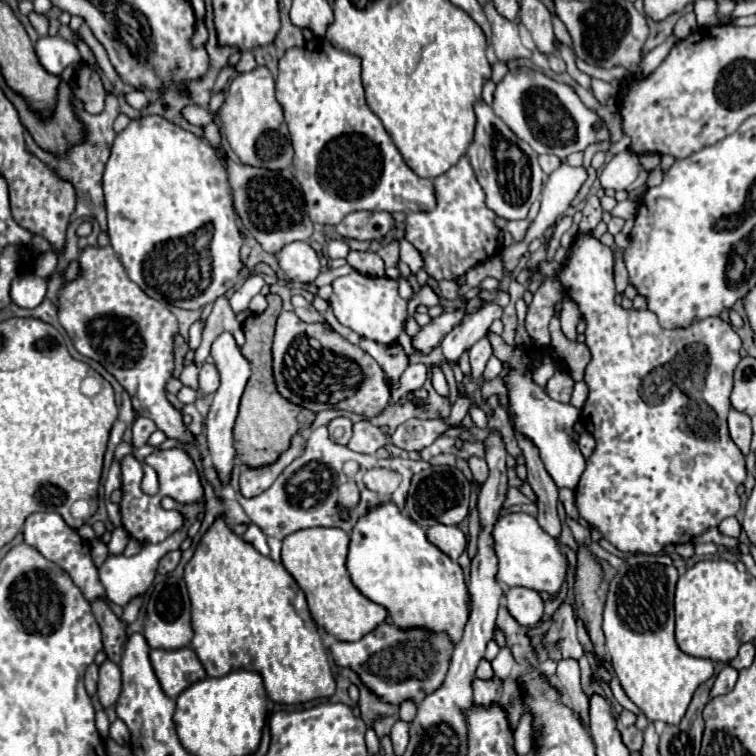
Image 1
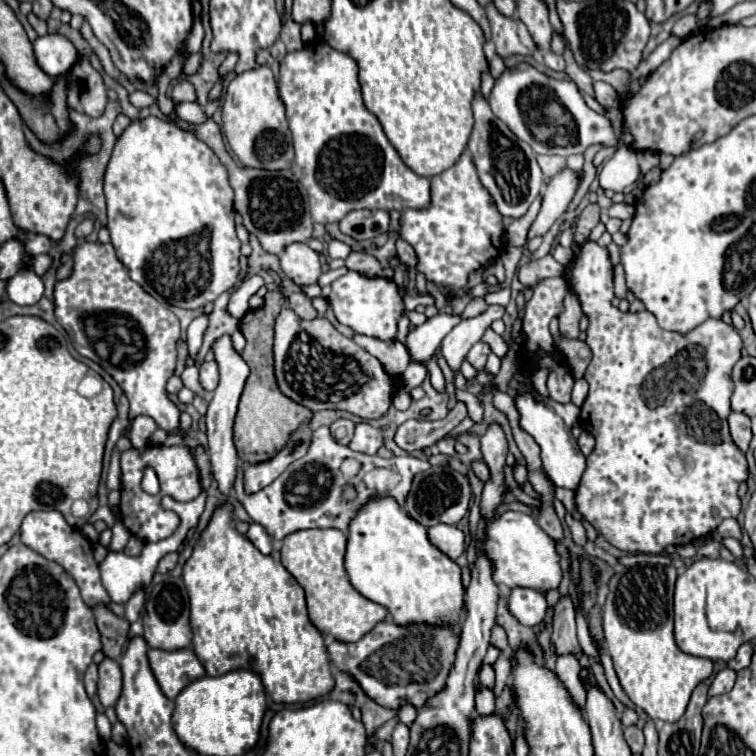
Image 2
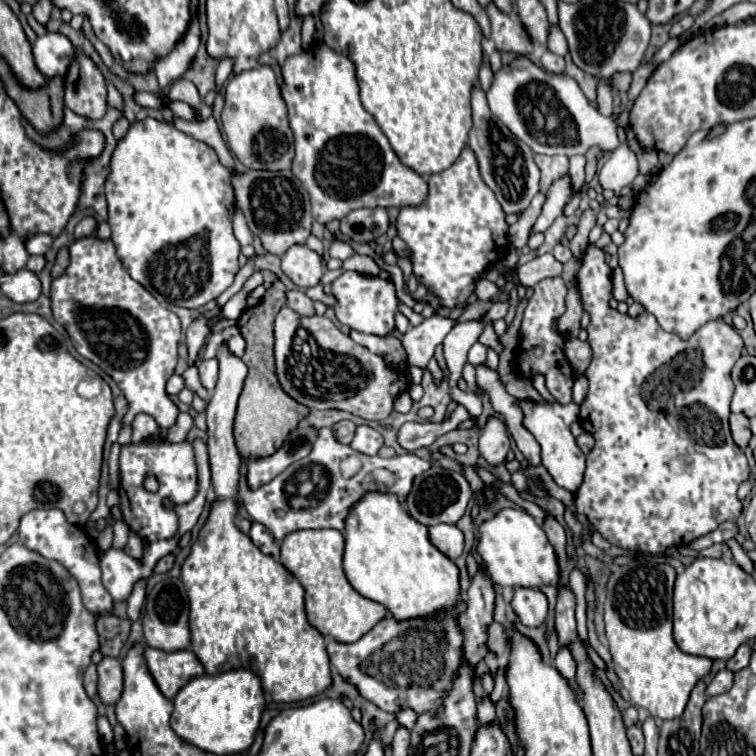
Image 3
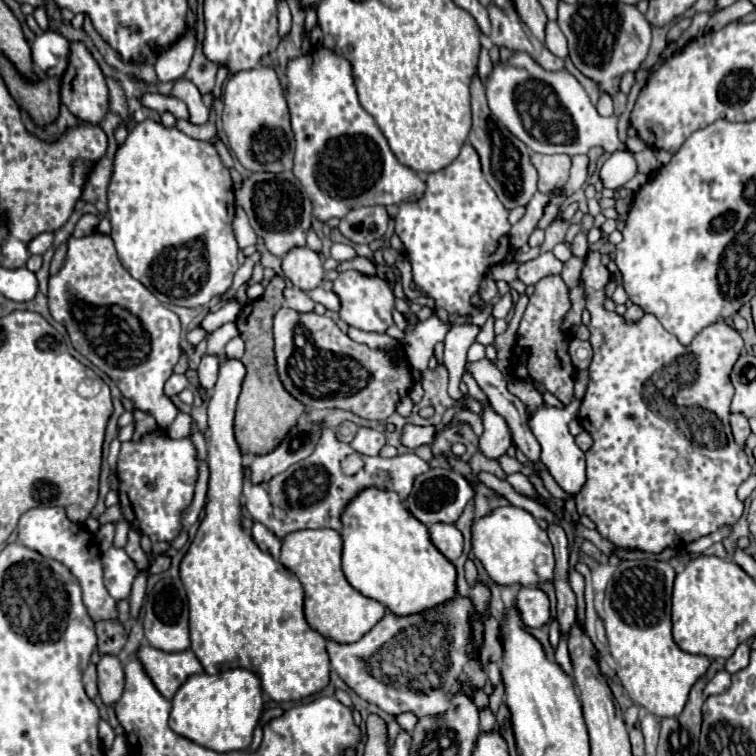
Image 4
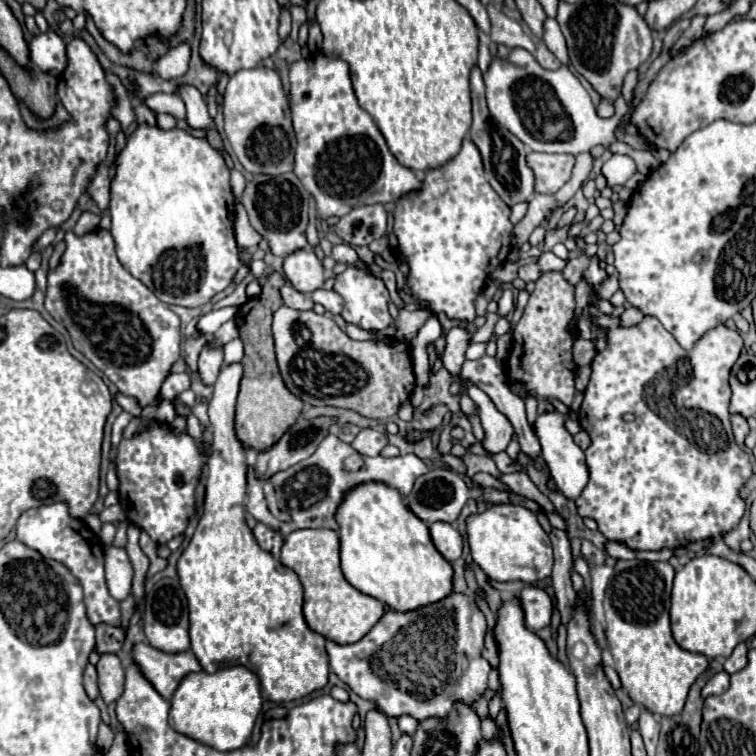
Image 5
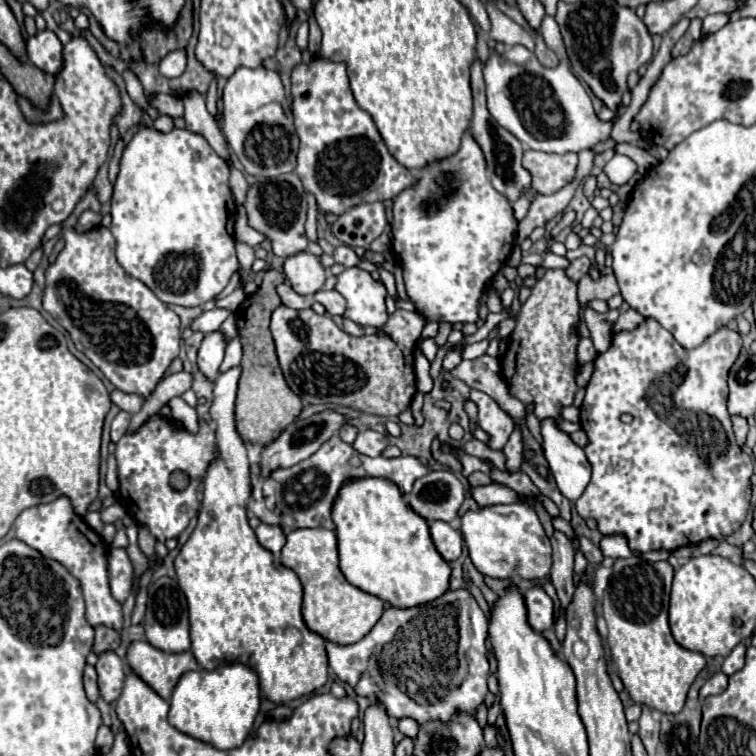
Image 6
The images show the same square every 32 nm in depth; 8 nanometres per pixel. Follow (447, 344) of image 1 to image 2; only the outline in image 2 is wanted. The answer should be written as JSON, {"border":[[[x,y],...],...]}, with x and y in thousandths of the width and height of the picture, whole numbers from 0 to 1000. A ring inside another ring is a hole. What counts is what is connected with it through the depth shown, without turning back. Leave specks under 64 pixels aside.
{"border":[[[648,403],[638,415],[611,423],[606,431],[598,434],[598,439],[585,450],[585,471],[595,481],[595,487],[603,492],[608,489],[608,481],[619,463],[640,444],[640,439],[648,434],[648,429],[656,421],[664,421],[668,406],[661,403]]]}

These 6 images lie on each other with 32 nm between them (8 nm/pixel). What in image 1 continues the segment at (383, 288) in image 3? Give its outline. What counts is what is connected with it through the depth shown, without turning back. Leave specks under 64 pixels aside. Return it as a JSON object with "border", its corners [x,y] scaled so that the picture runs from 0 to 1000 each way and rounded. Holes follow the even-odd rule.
{"border":[[[466,360],[460,365],[450,365],[439,373],[439,392],[437,405],[450,429],[466,434],[479,447],[495,450],[500,455],[521,455],[534,437],[540,421],[540,399],[526,389],[526,373],[516,368],[492,368],[476,360]]]}

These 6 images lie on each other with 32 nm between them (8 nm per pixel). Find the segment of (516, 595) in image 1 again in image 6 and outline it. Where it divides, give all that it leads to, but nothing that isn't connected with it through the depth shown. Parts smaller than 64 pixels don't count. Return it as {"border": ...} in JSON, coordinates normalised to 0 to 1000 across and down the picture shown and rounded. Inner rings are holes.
{"border":[[[714,775],[693,780],[693,796],[696,796],[696,810],[698,810],[698,825],[704,833],[717,836],[722,831],[730,831],[733,796]]]}

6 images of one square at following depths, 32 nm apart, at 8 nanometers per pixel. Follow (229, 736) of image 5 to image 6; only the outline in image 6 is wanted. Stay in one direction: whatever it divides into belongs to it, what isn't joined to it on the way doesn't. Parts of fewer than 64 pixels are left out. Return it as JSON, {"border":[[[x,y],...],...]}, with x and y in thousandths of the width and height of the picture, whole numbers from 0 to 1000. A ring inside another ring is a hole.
{"border":[[[302,878],[280,889],[246,889],[228,915],[222,955],[259,979],[270,979],[291,992],[307,992],[331,974],[341,939],[344,905],[339,889],[323,878]]]}

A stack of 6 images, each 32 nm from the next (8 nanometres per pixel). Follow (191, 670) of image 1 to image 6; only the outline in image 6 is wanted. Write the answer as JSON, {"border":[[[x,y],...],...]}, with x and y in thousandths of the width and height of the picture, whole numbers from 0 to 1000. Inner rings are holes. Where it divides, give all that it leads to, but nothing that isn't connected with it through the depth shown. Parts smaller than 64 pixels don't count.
{"border":[[[175,849],[169,857],[169,878],[217,926],[225,926],[228,910],[243,889],[265,884],[251,860],[238,865],[220,865],[196,849]]]}

